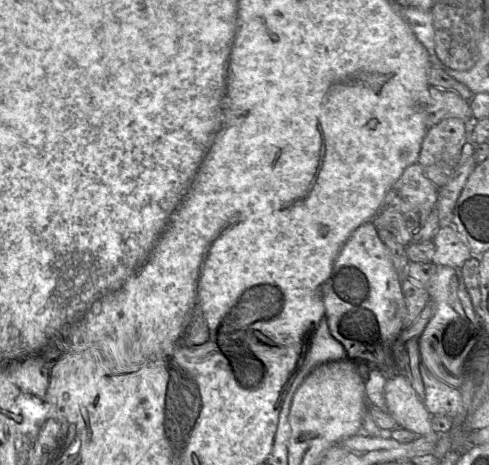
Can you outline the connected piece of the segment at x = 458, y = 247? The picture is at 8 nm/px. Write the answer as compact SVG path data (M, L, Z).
M452 226L439 228L433 240L435 253L432 263L460 269L473 257L466 240Z

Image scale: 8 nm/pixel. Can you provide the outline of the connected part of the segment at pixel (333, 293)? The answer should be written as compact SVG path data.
M367 221L348 238L322 287L326 324L331 324L348 357L376 373L386 373L409 337L401 281L374 222Z

